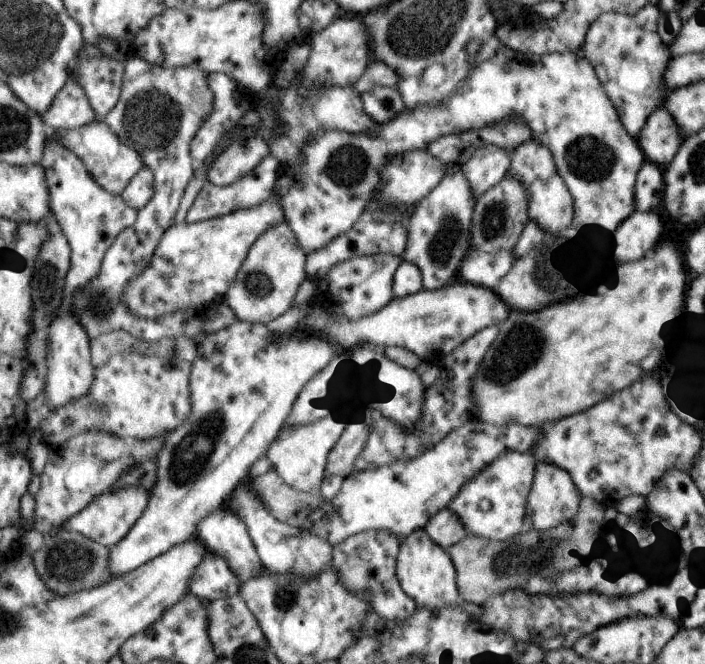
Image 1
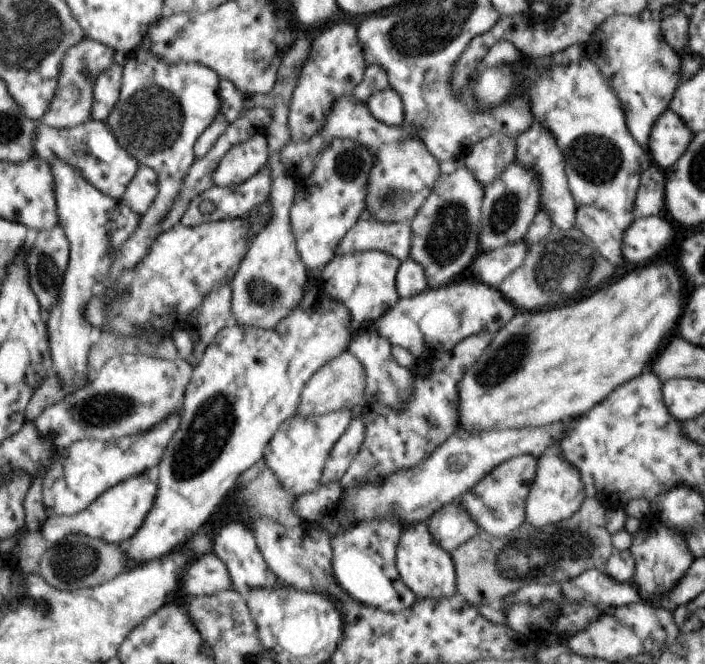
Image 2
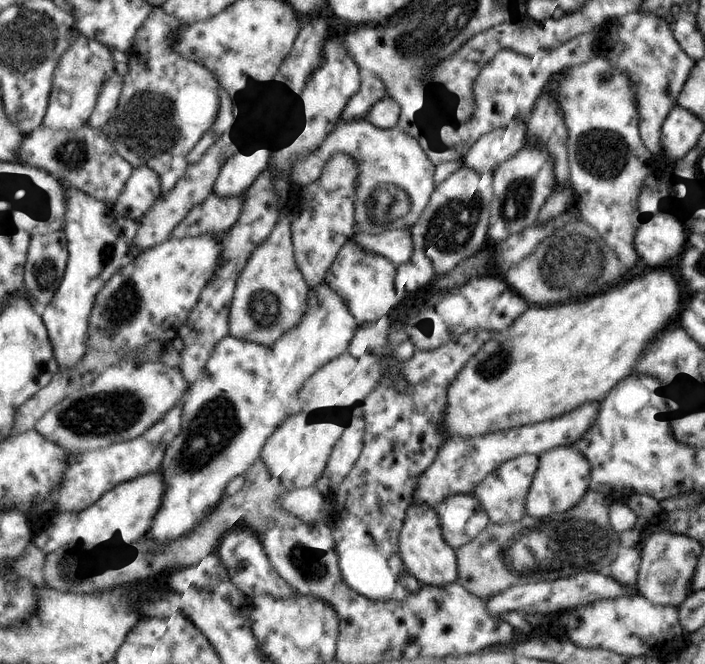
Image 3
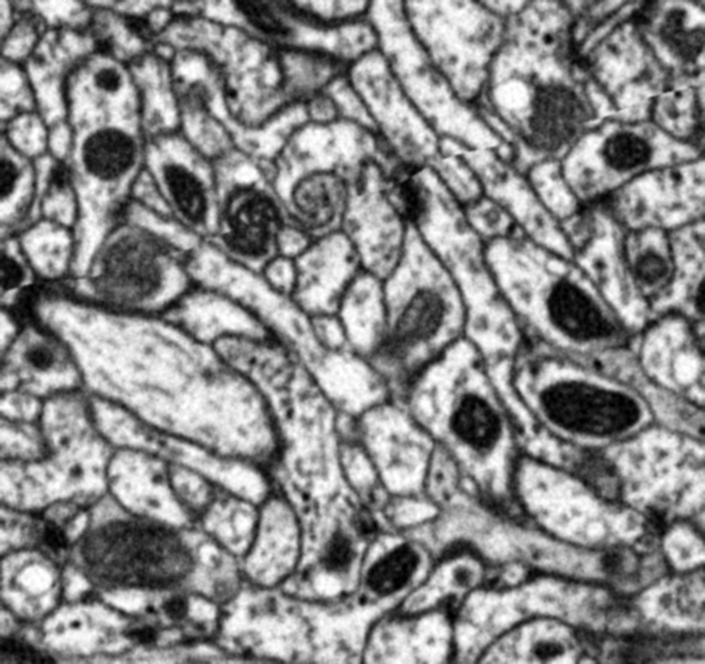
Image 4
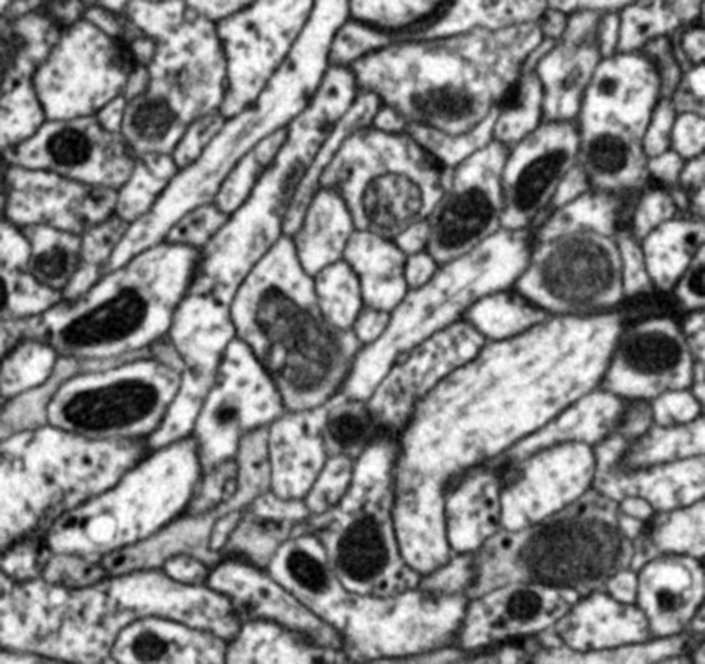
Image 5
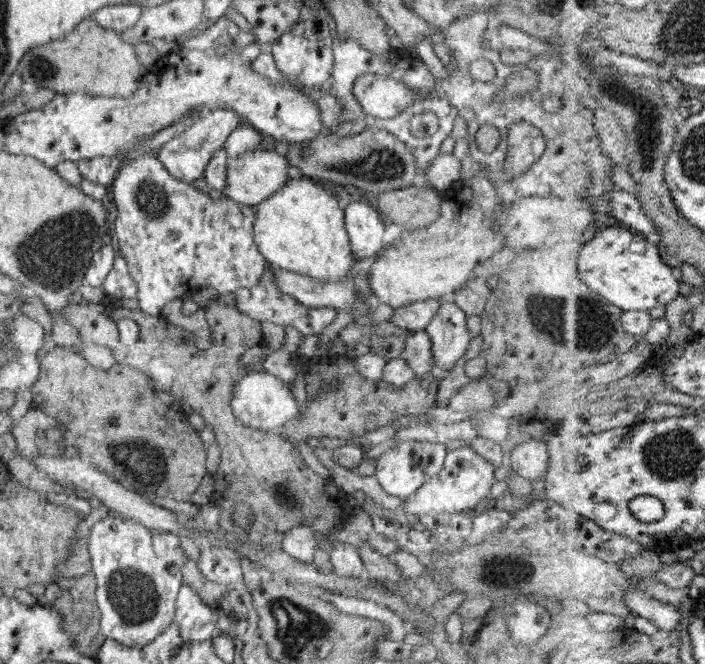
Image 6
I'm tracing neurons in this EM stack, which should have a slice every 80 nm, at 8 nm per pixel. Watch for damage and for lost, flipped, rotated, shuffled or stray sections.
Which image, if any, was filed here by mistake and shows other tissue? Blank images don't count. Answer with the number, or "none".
6

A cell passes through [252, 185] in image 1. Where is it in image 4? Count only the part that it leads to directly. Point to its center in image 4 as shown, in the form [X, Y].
[487, 220]

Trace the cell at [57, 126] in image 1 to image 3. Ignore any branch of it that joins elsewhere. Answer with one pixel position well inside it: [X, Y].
[82, 73]

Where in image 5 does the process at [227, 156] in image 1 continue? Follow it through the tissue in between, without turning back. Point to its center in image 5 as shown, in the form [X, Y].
[237, 186]

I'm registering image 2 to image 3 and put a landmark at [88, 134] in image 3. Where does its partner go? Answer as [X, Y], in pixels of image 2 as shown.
[91, 129]

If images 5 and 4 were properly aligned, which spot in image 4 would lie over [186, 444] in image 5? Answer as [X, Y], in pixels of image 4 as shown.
[511, 446]

